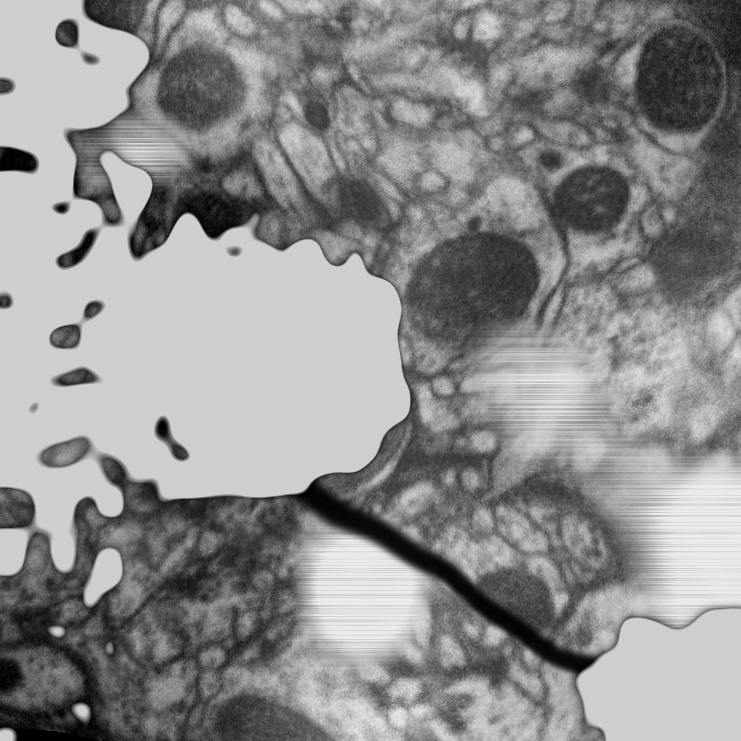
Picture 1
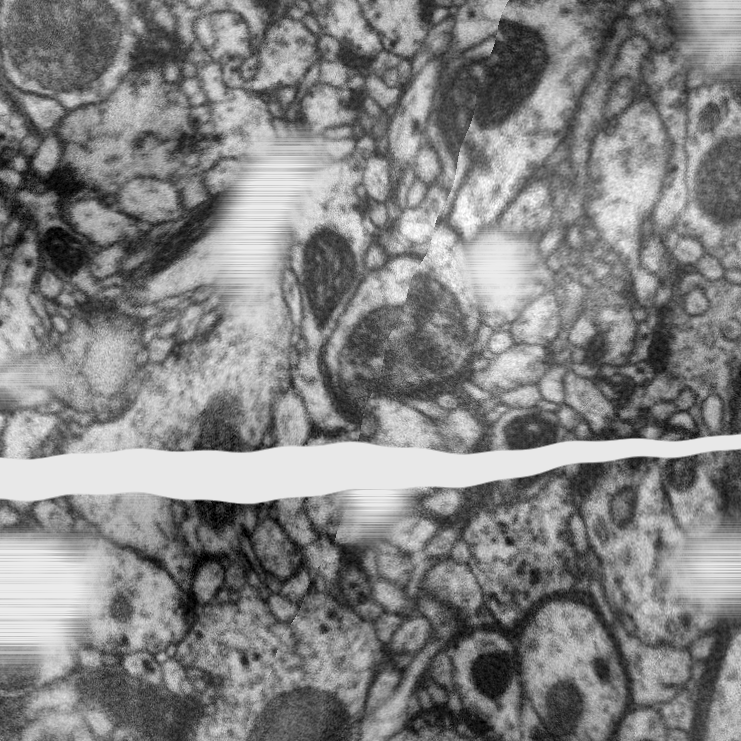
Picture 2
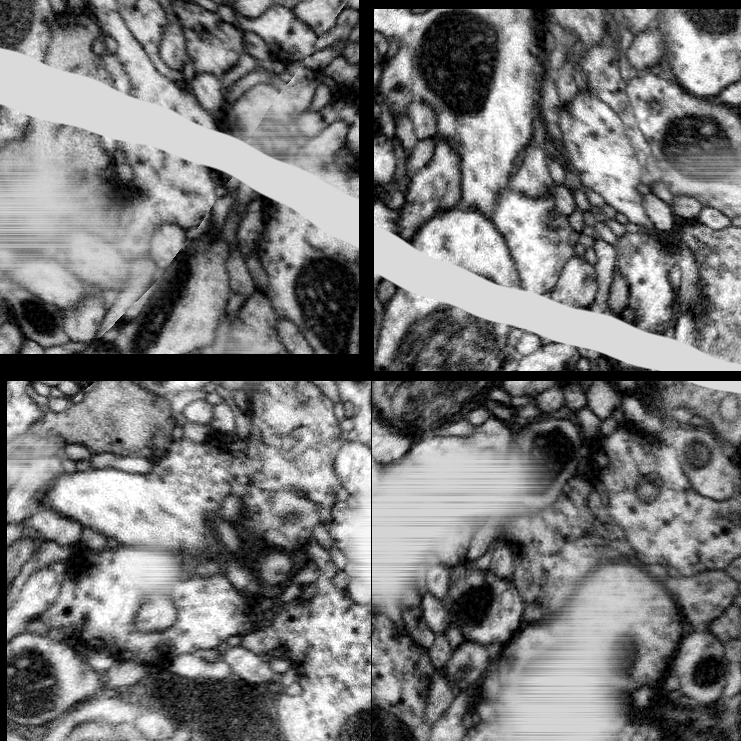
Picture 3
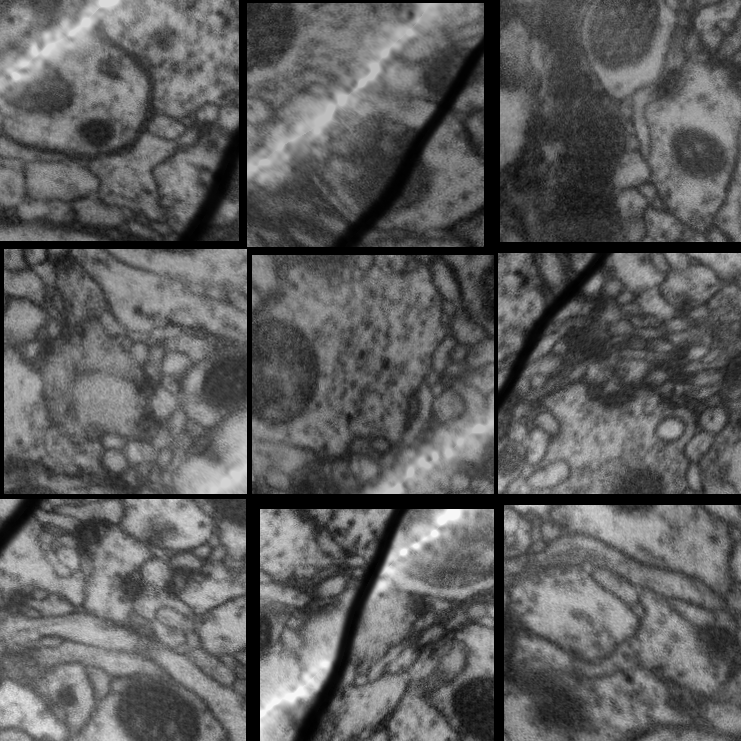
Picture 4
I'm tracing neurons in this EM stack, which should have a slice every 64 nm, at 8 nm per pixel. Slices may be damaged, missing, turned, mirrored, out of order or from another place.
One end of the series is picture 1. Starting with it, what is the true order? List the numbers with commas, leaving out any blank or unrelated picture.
1, 4, 2, 3

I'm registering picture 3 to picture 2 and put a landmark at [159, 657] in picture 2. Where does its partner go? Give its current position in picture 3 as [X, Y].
[221, 651]

